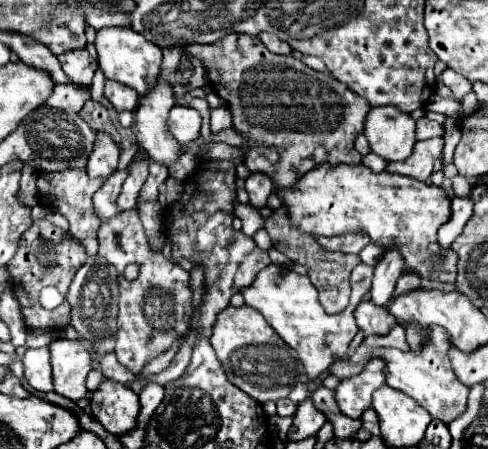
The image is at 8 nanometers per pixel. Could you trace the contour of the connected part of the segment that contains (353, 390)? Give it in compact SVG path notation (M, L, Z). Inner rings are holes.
M373 359L367 369L355 377L343 379L335 389L341 413L359 419L365 409L371 407L371 397L377 387L385 383L385 361Z

